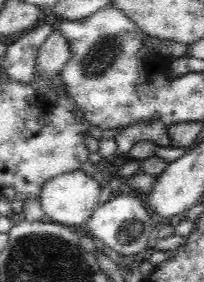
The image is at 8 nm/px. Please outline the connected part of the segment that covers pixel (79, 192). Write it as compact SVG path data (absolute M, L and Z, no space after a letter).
M70 171L45 183L39 200L51 222L74 228L91 215L100 189L97 180L87 173Z

